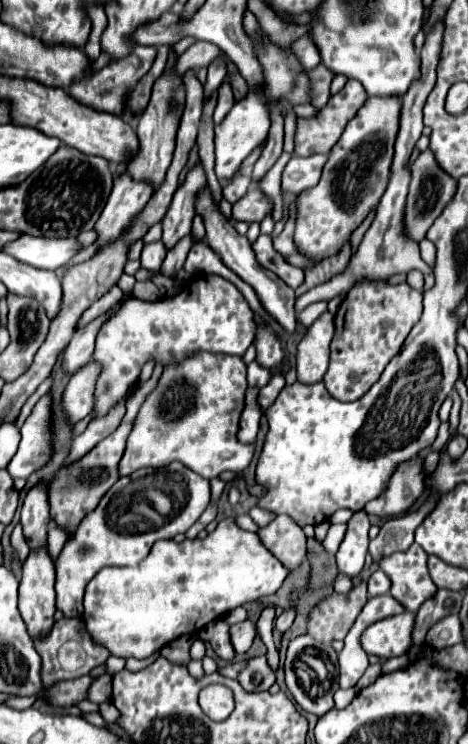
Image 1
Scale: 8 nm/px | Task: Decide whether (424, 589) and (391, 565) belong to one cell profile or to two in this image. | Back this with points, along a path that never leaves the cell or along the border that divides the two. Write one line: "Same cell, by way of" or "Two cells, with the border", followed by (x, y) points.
Same cell, by way of (420, 588)

